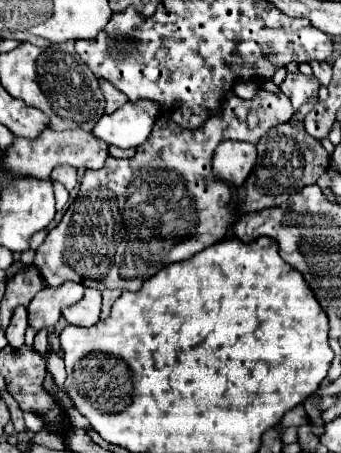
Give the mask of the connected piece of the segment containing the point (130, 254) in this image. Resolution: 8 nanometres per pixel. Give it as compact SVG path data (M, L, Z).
M259 89L255 93L253 99L241 99L237 97L235 93L229 93L229 97L225 97L225 105L221 105L221 113L211 113L211 117L205 121L205 125L201 125L201 129L181 129L179 125L175 125L175 121L169 121L169 119L157 119L155 125L153 125L153 131L151 135L145 139L145 143L141 143L137 147L137 153L131 157L131 159L115 159L115 157L107 157L105 161L105 167L97 169L97 171L85 171L83 179L81 179L81 187L79 187L79 195L75 197L73 205L69 205L67 213L63 215L61 223L51 229L51 233L47 235L45 243L37 249L35 253L35 261L33 265L37 267L39 275L43 277L43 281L49 285L49 287L59 287L61 283L65 281L75 281L75 283L81 283L83 287L89 287L89 289L121 289L121 291L137 291L141 287L141 283L145 283L149 277L153 277L155 273L161 271L161 267L167 267L171 263L177 263L177 261L185 261L189 257L193 257L195 253L203 251L205 247L229 237L233 225L237 223L237 207L231 207L229 201L231 201L231 191L229 189L215 189L215 177L211 173L211 157L213 157L213 151L215 147L225 141L225 139L237 139L237 141L247 141L247 143L257 143L271 127L279 125L279 123L285 123L289 121L293 115L293 107L289 105L289 97L285 97L283 93L269 93L269 91L263 91Z

